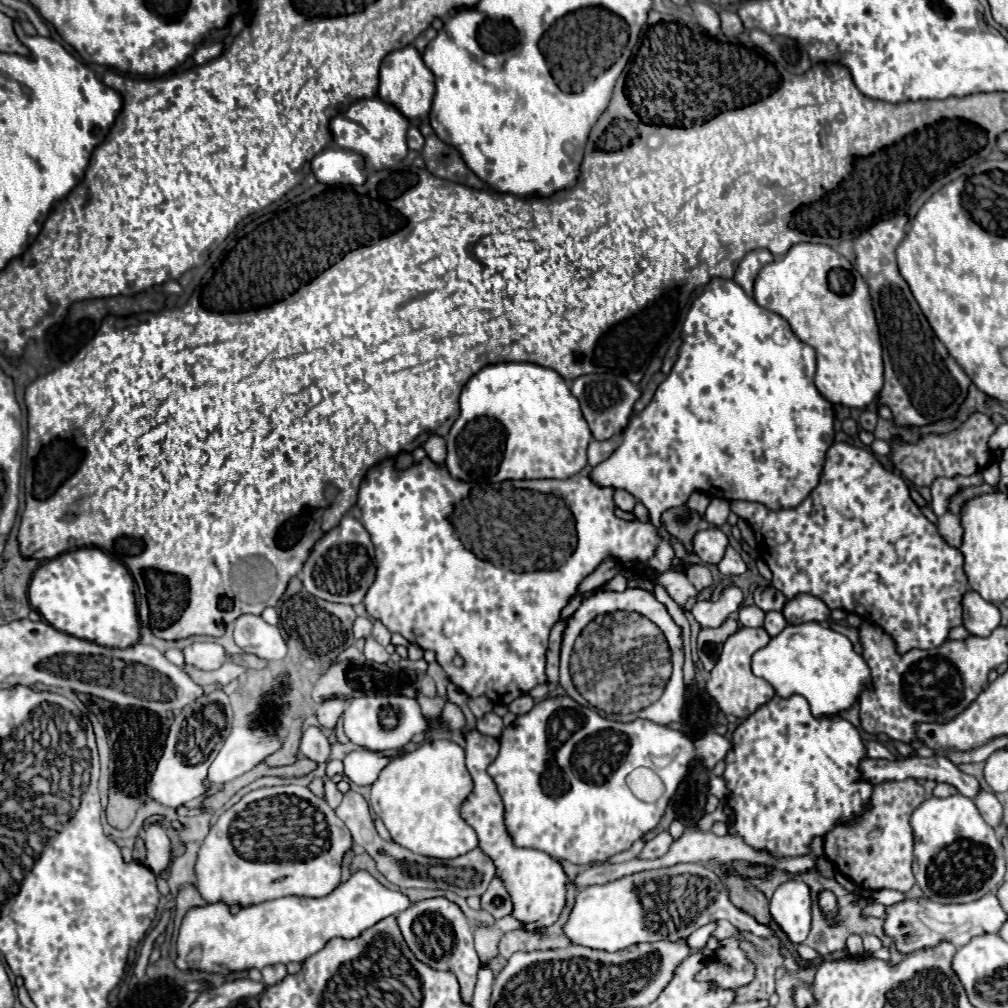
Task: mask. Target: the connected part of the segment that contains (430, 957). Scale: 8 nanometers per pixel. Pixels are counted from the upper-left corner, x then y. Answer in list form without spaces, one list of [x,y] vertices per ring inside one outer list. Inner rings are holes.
[[[430,897],[416,901],[408,909],[404,909],[404,913],[398,915],[398,925],[404,935],[404,941],[408,943],[410,951],[416,955],[418,961],[438,971],[450,971],[458,977],[458,983],[462,987],[460,989],[462,1001],[470,1005],[480,961],[474,949],[472,929],[462,909],[456,903],[448,901],[446,897]]]

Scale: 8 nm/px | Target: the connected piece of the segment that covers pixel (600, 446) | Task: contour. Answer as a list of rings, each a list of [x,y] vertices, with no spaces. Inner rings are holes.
[[[592,439],[590,445],[588,445],[588,463],[594,467],[600,461],[608,459],[612,455],[612,451],[616,449],[616,445],[618,445],[618,439],[608,439],[608,441]]]

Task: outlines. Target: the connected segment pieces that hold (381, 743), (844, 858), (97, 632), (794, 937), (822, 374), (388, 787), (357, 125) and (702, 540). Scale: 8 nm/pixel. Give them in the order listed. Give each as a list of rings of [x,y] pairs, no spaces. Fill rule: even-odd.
[[[372,695],[352,699],[344,711],[344,731],[348,739],[360,747],[372,751],[402,749],[414,735],[428,729],[428,723],[420,711],[420,705],[412,697],[404,695]]]
[[[916,779],[882,781],[874,787],[870,811],[866,811],[854,825],[838,825],[824,837],[824,855],[844,877],[862,889],[910,891],[914,885],[914,833],[910,827],[910,815],[924,799],[924,787]]]
[[[80,547],[50,561],[44,561],[32,575],[28,587],[28,599],[32,607],[58,631],[78,633],[80,639],[104,645],[104,647],[130,647],[140,641],[140,621],[136,610],[135,581],[128,569],[106,555],[98,547]]]
[[[790,879],[782,883],[774,897],[770,899],[770,915],[780,925],[780,929],[788,935],[788,939],[798,945],[804,943],[804,939],[810,933],[810,905],[812,897],[808,891],[808,885],[804,885],[798,879]]]
[[[820,243],[792,245],[784,257],[760,269],[754,299],[786,319],[794,335],[816,349],[816,387],[830,403],[864,409],[876,399],[884,383],[880,333],[868,283],[844,255]]]
[[[434,739],[420,745],[414,751],[402,753],[388,761],[388,765],[380,771],[378,779],[372,783],[370,805],[376,811],[376,815],[384,821],[386,829],[390,831],[392,839],[398,845],[418,855],[436,857],[436,859],[452,859],[478,847],[476,831],[460,817],[460,809],[458,809],[470,791],[472,791],[472,777],[464,765],[464,749],[450,739]]]
[[[360,99],[350,105],[350,109],[330,121],[330,133],[334,145],[340,149],[348,149],[354,153],[360,153],[364,157],[366,169],[388,169],[394,163],[402,161],[408,153],[406,147],[406,131],[408,131],[408,119],[400,115],[400,111],[382,99]]]
[[[708,527],[692,537],[692,551],[706,565],[720,563],[726,547],[728,547],[728,537],[718,527]]]

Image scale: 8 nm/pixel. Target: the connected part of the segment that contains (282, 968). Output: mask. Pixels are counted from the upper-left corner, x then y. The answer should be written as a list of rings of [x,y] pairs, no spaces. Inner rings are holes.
[[[278,963],[278,965],[268,965],[268,967],[262,969],[262,977],[264,977],[264,985],[266,985],[266,987],[282,981],[286,975],[288,975],[288,973],[286,973],[286,965],[282,965],[282,963]]]

